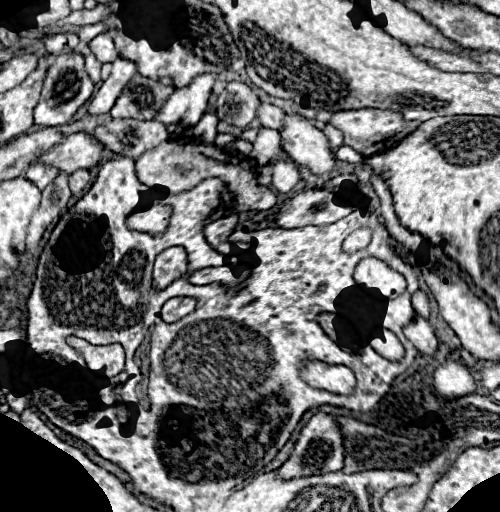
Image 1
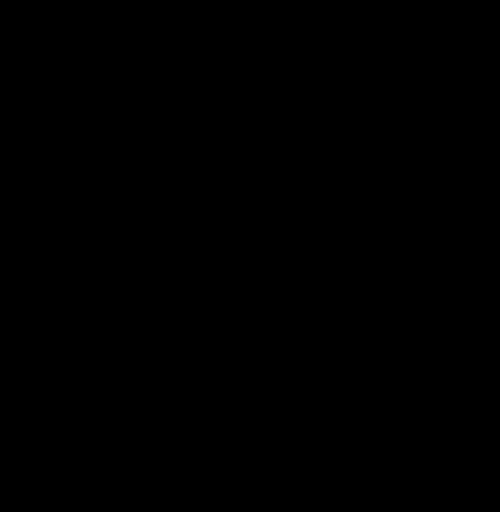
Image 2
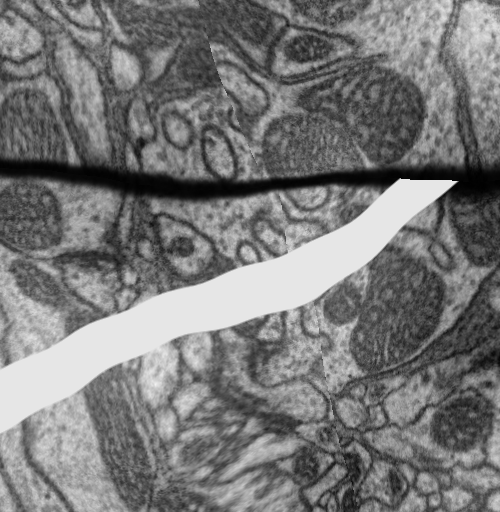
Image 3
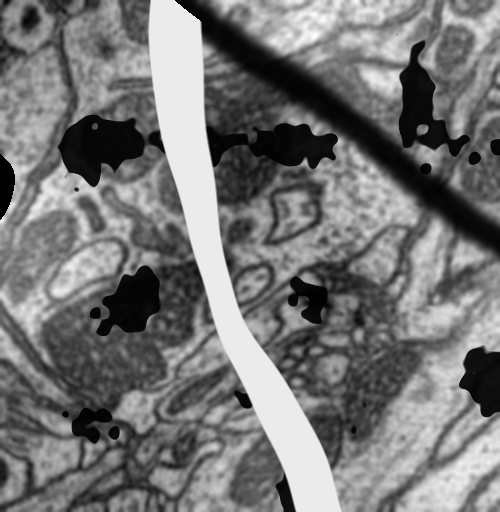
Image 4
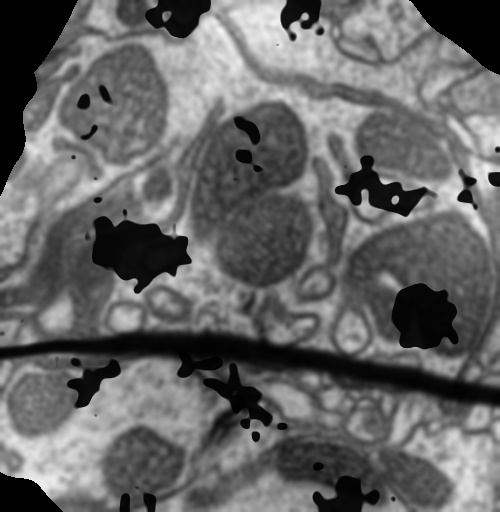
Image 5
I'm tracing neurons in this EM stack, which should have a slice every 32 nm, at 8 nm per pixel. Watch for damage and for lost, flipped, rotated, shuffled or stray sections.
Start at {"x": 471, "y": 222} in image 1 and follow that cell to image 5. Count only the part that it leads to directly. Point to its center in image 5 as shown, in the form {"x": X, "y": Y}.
{"x": 62, "y": 419}

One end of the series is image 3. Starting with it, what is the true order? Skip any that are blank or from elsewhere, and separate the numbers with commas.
3, 1, 5, 4

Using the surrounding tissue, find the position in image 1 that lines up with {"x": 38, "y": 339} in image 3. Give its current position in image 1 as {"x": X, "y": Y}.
{"x": 368, "y": 59}

